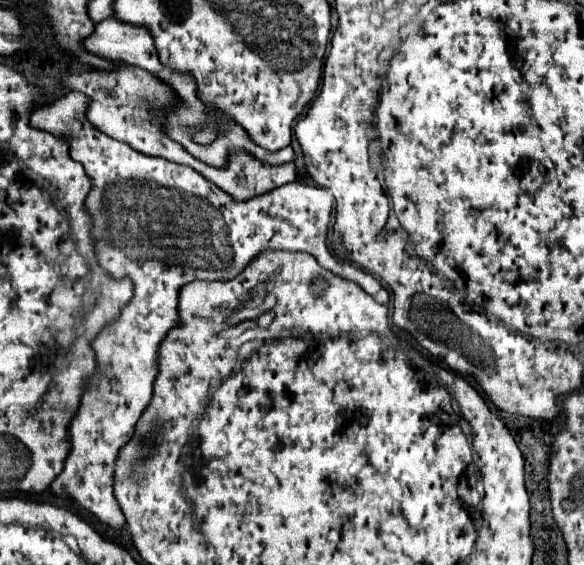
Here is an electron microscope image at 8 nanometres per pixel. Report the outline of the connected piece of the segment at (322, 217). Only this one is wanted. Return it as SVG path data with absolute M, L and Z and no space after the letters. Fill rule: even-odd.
M73 91L33 111L31 125L71 137L69 153L75 161L85 165L93 181L85 205L95 219L93 237L97 239L97 259L109 275L127 275L135 285L135 297L129 307L123 309L119 321L109 327L109 333L117 337L117 345L129 345L129 361L157 361L159 343L179 321L177 293L185 283L195 279L233 279L263 249L307 251L325 269L355 281L375 301L383 305L389 303L389 291L375 277L353 263L337 261L327 251L327 231L333 209L333 195L327 189L289 183L249 201L233 201L233 197L217 189L211 181L205 181L195 169L159 157L145 157L129 149L129 145L113 141L99 129L93 129L85 117L85 97ZM137 243L141 247L139 255L143 257L133 259ZM191 255L197 255L199 267L191 267L191 261L185 265L185 257L193 259ZM133 333L137 333L139 341L145 341L145 349L137 345L137 353L133 353Z

